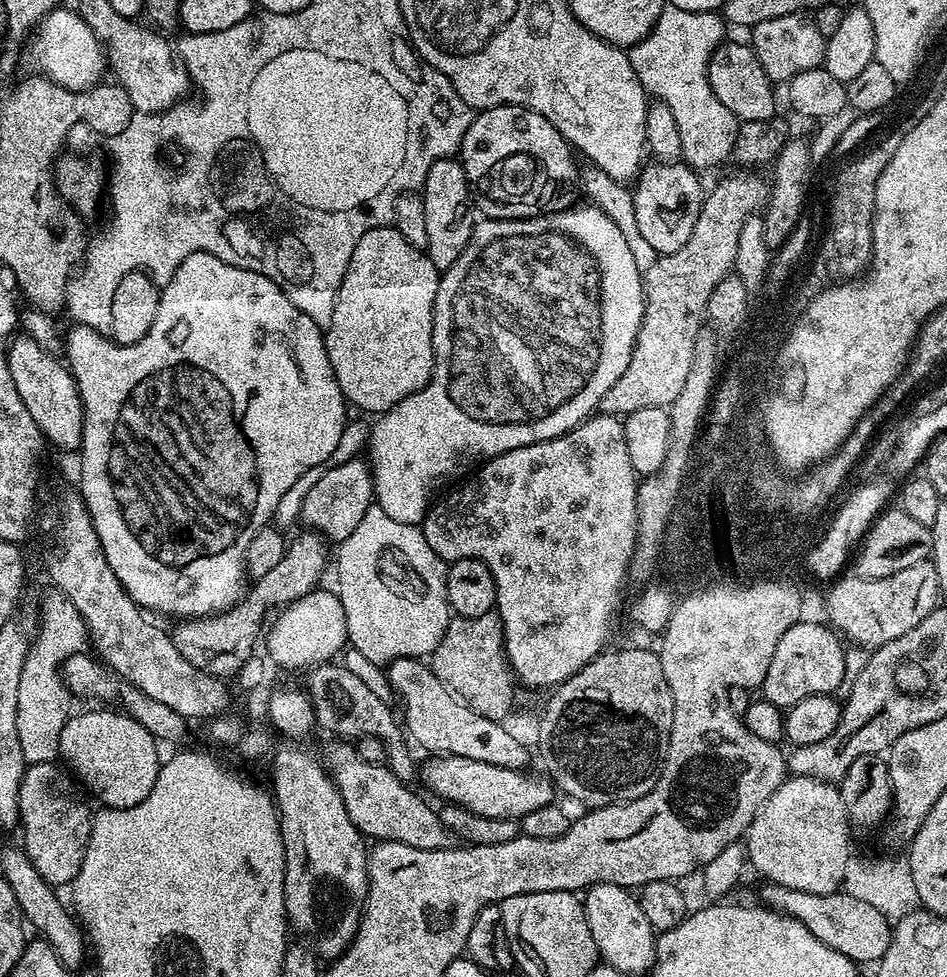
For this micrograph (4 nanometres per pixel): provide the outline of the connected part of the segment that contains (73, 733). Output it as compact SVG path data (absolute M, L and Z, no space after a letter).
M108 708L71 715L59 738L59 759L85 788L90 788L105 807L136 806L150 794L162 763L157 740L126 713Z

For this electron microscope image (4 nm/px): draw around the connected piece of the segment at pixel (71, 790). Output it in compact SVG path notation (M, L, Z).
M59 763L30 764L24 769L18 825L19 831L24 831L22 849L34 869L50 885L71 885L82 866L94 815L83 794L77 781Z

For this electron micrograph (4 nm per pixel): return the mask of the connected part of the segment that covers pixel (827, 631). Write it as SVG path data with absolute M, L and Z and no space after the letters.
M797 622L790 630L780 633L778 646L774 646L770 658L770 670L762 677L763 699L776 708L793 708L802 698L827 696L835 693L844 682L845 645L841 637L827 623L804 624Z

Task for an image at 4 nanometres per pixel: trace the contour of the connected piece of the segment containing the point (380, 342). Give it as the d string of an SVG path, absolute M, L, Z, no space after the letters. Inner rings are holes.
M395 226L375 228L366 234L362 234L362 238L358 238L358 246L354 246L350 266L342 278L342 286L338 289L338 298L334 302L334 314L324 332L324 345L326 346L326 354L330 358L330 366L334 370L334 378L342 390L345 401L351 407L353 404L354 407L361 408L364 412L383 414L398 402L402 402L407 396L413 396L428 385L429 380L432 378L432 365L434 363L432 354L432 315L434 314L434 302L438 294L441 275L442 273L434 266L434 262L430 262L427 251L410 246L410 242L406 242L406 238L402 238L402 234Z

